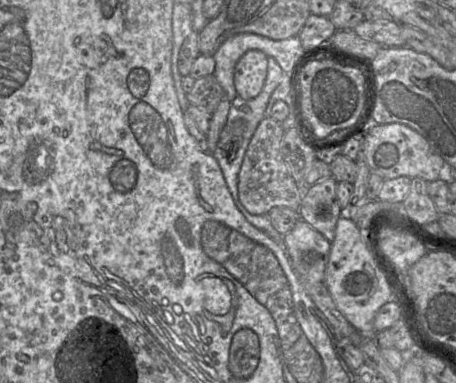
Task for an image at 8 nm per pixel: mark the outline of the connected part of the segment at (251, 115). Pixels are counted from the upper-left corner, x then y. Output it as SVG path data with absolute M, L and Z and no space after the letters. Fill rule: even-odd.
M268 58L268 72L264 87L260 94L255 98L249 100L242 100L237 98L236 100L229 101L226 98L220 103L218 109L215 111L214 117L211 119L210 128L207 134L208 151L216 158L219 166L223 172L226 183L237 203L237 183L239 171L247 150L247 147L251 141L253 134L255 133L259 123L266 117L266 109L271 98L273 91L280 84L283 77L283 70L279 64L273 59ZM227 119L232 120L232 129L228 130L225 134L224 147L217 151L217 144L221 131L228 123Z

